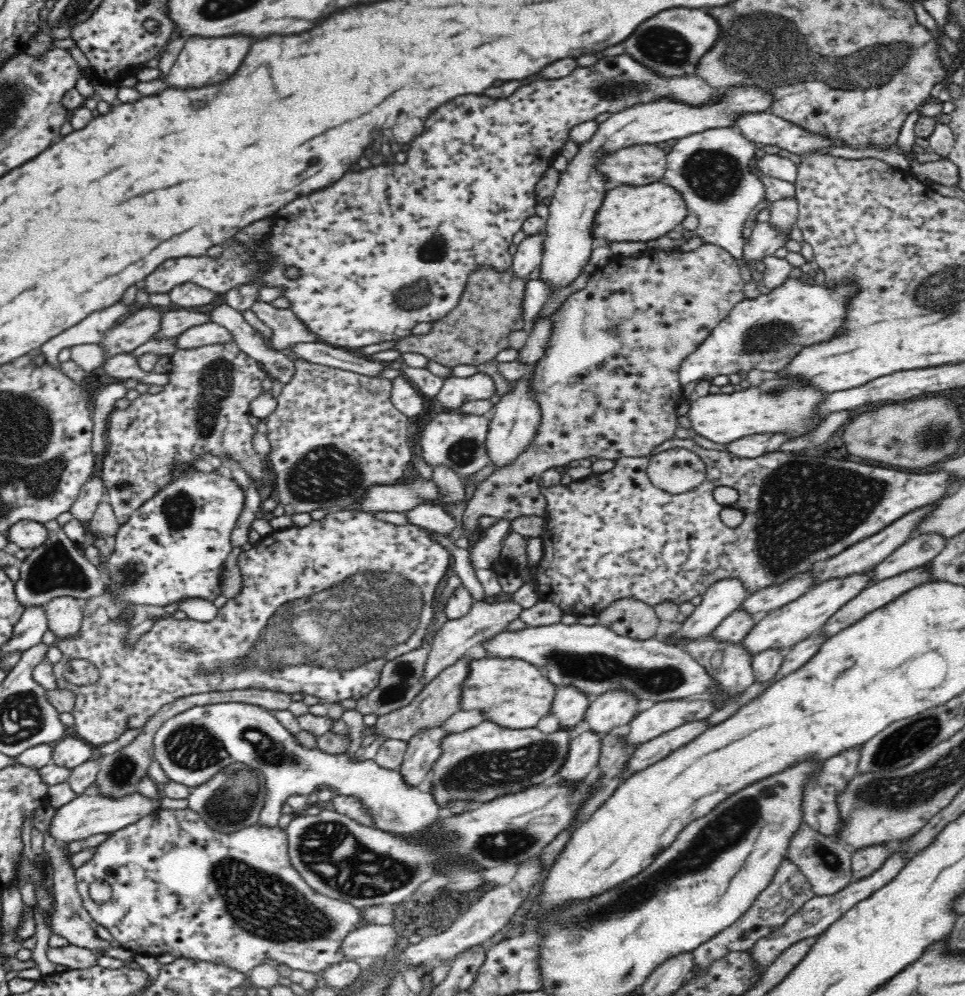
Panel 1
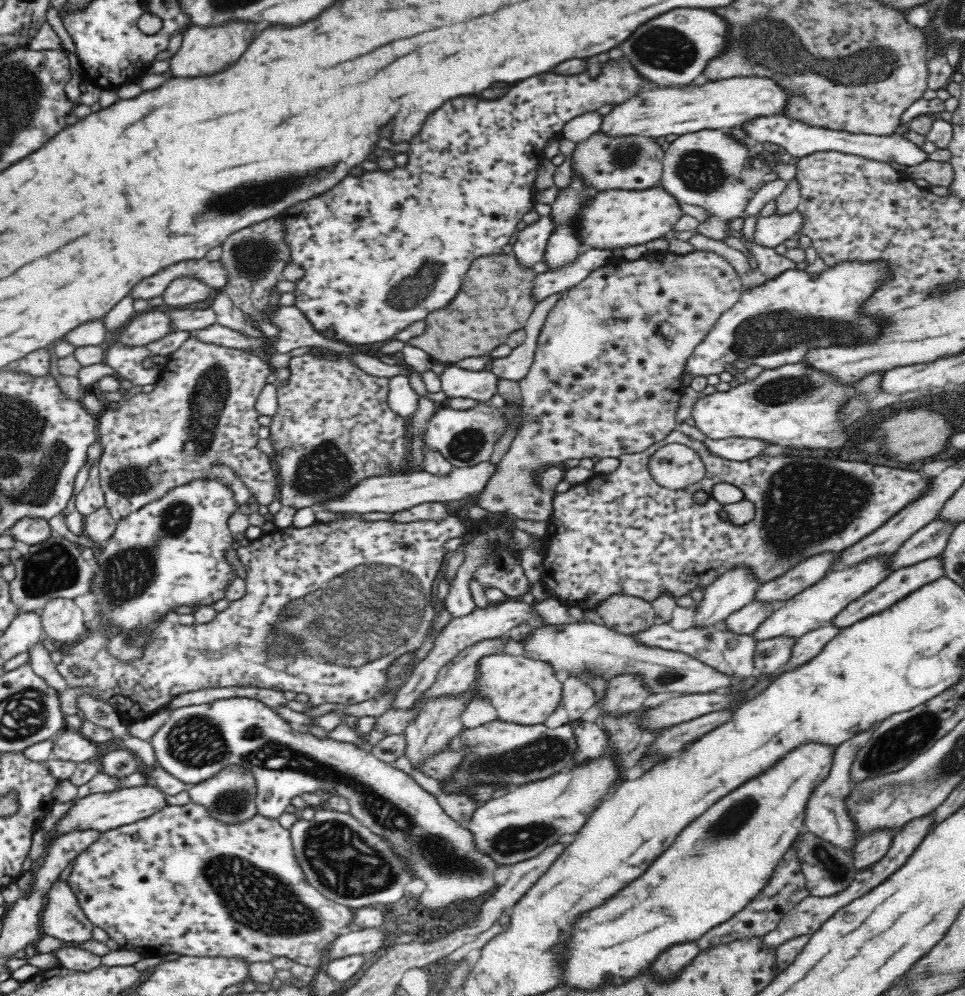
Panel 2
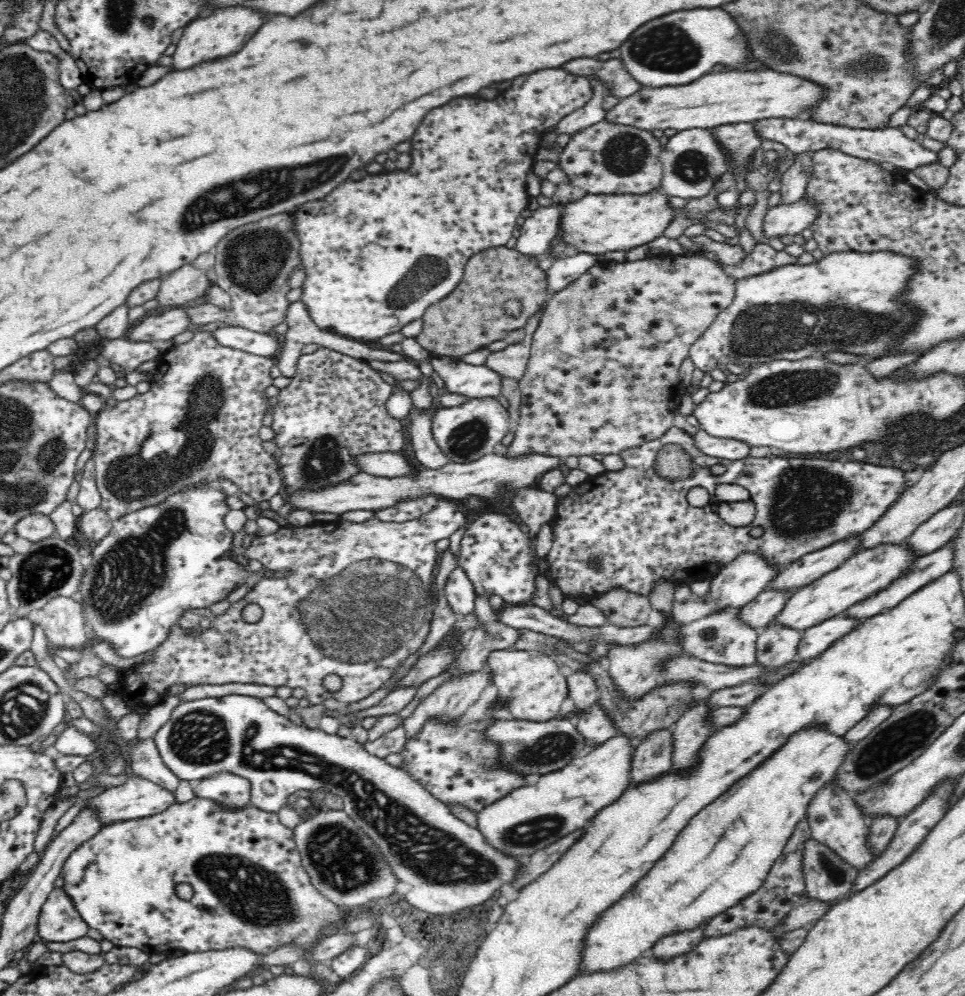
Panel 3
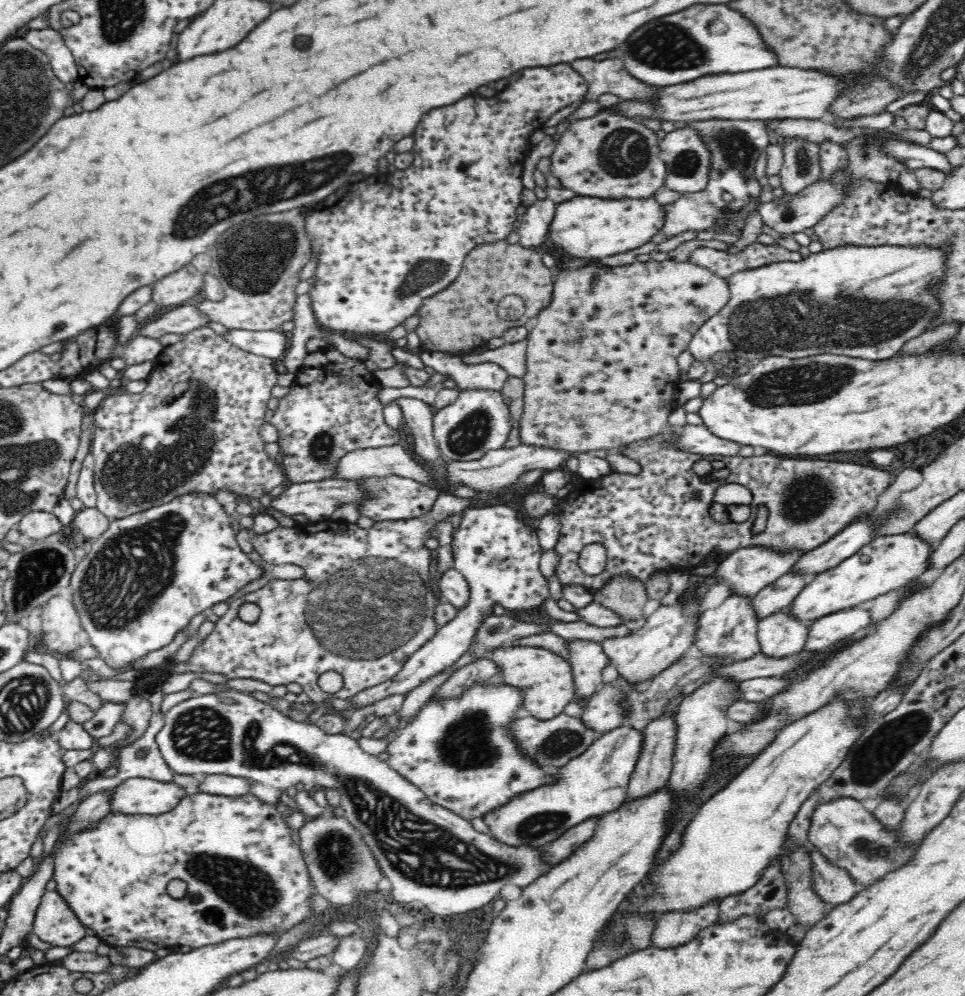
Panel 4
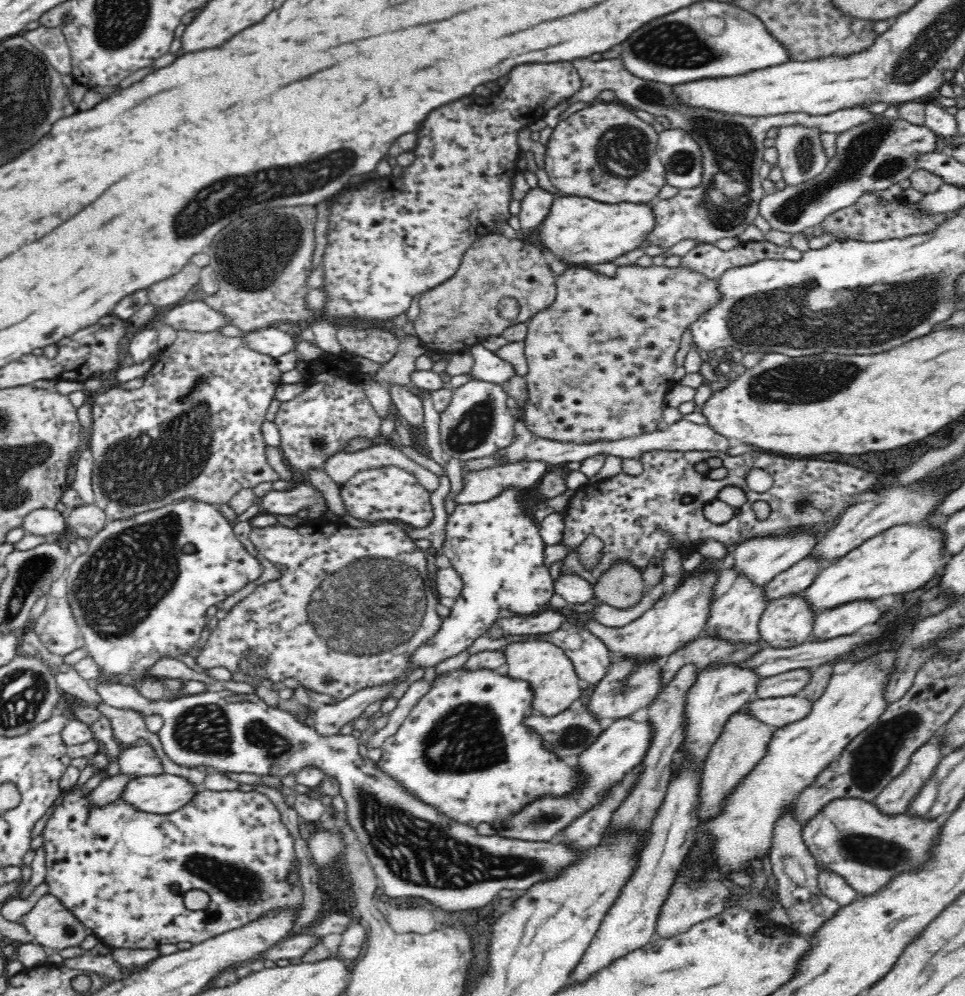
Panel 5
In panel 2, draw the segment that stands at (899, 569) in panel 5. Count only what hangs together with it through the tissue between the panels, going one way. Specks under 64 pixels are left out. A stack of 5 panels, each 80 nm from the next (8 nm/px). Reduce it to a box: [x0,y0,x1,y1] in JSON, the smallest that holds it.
[752,555,890,643]

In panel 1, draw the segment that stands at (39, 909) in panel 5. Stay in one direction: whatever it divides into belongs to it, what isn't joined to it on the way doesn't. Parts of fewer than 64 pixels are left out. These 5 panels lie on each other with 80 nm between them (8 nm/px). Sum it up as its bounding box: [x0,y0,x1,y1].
[32,803,111,956]

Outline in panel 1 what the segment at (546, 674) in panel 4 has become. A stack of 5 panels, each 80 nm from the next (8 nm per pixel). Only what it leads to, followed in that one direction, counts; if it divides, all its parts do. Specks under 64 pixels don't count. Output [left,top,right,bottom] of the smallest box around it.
[459,657,558,730]

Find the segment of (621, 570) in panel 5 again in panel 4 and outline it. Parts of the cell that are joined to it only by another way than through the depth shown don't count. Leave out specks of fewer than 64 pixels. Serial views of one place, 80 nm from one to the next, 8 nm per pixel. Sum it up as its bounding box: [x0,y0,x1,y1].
[593,577,648,626]

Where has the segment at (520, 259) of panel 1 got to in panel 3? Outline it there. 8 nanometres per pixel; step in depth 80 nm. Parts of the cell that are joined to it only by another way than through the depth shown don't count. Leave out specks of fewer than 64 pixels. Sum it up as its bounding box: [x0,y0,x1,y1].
[514,207,561,257]

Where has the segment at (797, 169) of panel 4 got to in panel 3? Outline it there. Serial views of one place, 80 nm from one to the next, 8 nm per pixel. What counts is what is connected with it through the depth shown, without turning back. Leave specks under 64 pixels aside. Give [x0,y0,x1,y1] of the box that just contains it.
[779,153,810,205]

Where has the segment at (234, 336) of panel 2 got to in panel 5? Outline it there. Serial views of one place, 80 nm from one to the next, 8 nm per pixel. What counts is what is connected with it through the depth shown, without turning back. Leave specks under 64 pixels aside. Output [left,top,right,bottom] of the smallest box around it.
[239,327,297,358]

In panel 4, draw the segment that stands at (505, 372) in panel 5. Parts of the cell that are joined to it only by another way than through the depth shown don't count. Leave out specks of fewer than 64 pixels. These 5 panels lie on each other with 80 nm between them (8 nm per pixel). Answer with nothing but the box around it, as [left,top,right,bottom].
[418,349,509,391]

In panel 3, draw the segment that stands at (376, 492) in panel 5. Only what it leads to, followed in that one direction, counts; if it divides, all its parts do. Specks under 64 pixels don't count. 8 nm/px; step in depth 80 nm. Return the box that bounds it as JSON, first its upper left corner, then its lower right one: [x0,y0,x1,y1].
[376,495,439,522]

